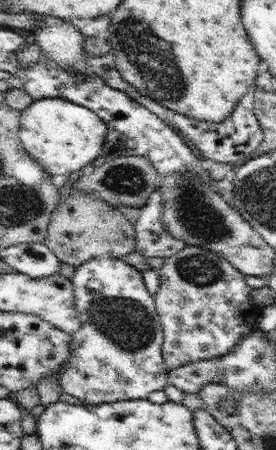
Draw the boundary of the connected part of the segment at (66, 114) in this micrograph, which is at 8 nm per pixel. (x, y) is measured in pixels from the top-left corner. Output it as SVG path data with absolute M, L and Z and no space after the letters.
M59 97L32 100L29 106L21 112L21 120L19 120L18 137L21 146L51 176L64 174L74 177L82 173L90 164L100 162L106 134L107 125L95 113L91 112L91 109L86 109L75 102Z

